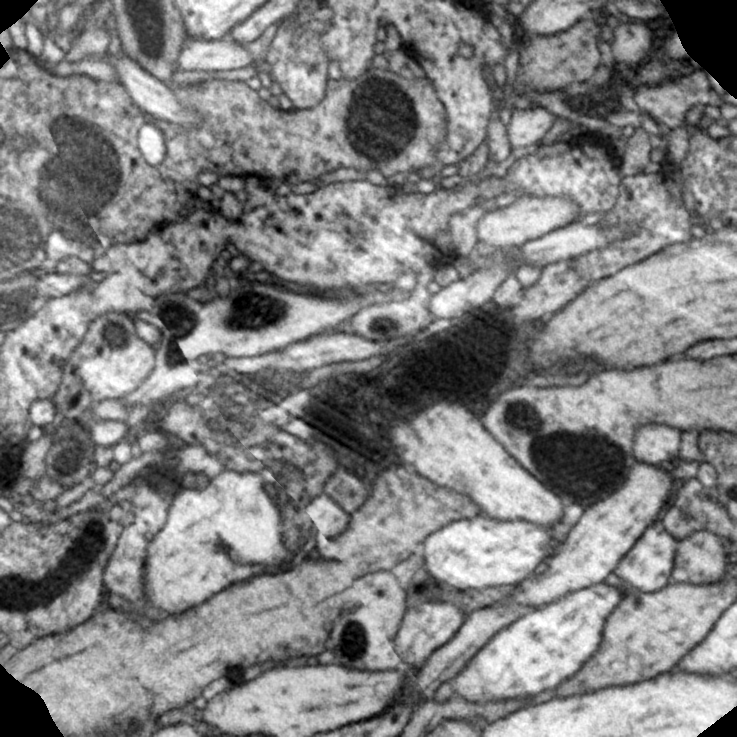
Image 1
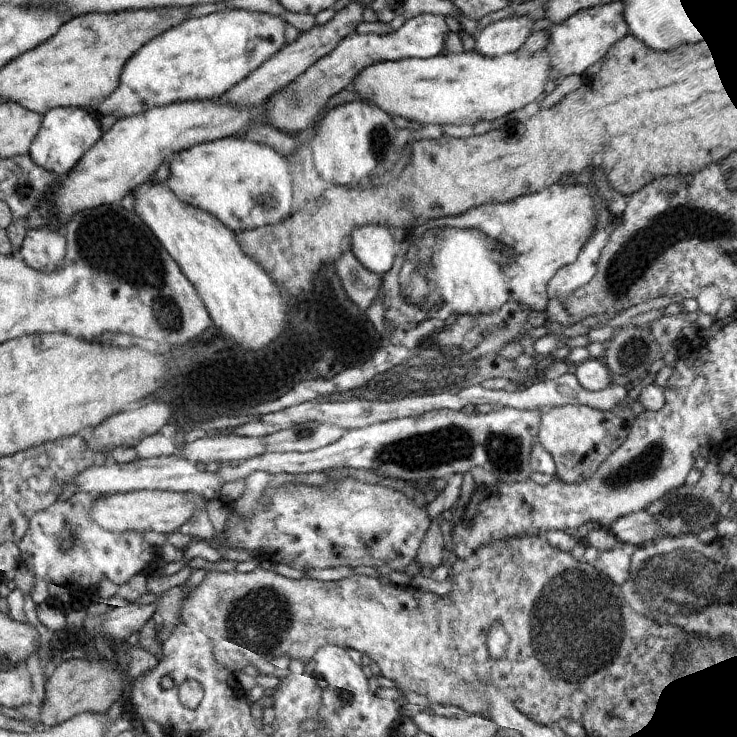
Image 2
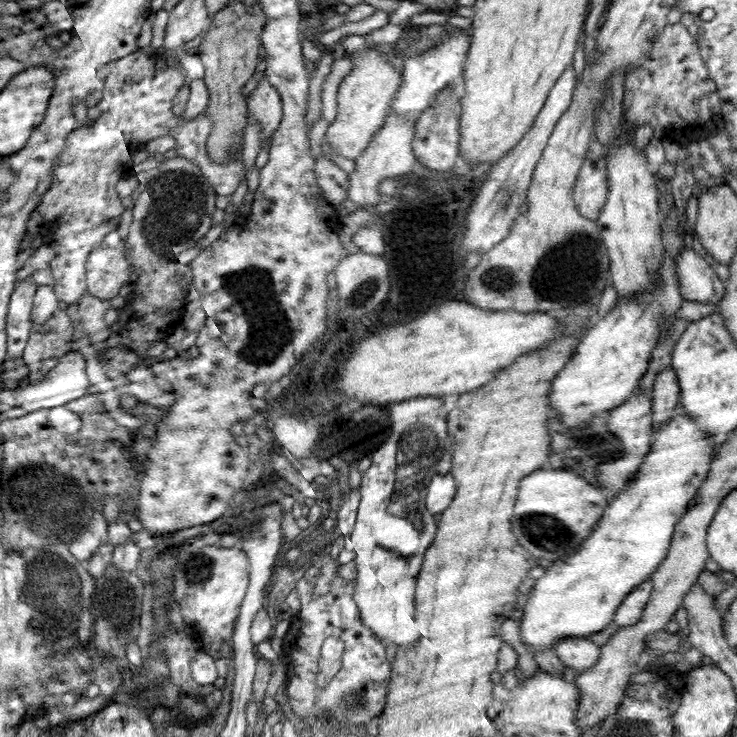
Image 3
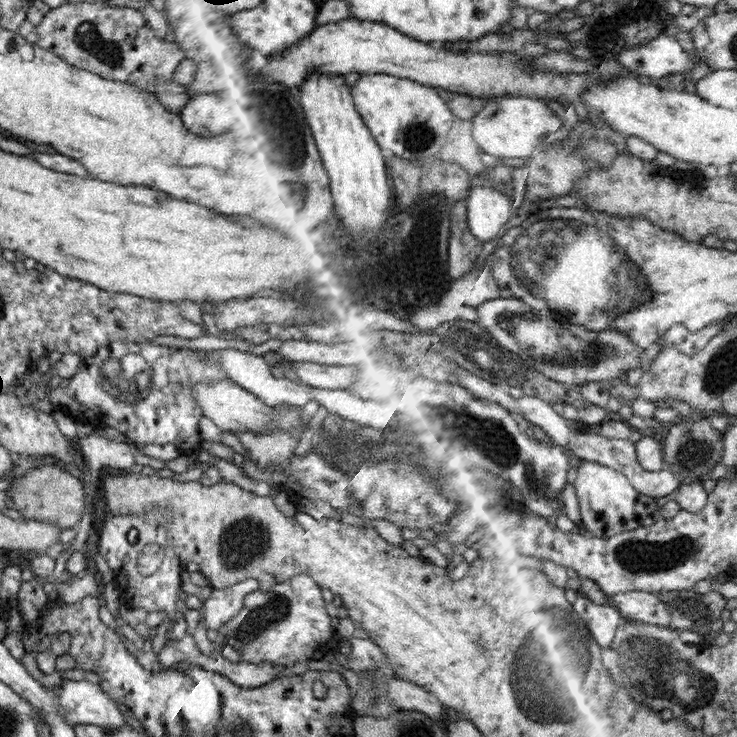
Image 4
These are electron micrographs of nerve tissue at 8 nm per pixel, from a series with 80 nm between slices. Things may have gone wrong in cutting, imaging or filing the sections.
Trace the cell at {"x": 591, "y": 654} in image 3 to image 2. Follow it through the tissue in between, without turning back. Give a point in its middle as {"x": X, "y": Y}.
{"x": 504, "y": 36}

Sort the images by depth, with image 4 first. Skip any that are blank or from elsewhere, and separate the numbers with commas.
4, 2, 1, 3

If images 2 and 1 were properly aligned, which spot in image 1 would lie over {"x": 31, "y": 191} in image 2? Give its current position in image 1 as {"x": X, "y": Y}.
{"x": 676, "y": 504}

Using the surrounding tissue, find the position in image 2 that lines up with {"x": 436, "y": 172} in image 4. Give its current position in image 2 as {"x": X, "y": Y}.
{"x": 303, "y": 228}

